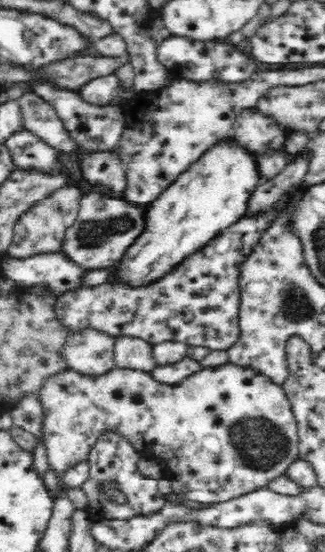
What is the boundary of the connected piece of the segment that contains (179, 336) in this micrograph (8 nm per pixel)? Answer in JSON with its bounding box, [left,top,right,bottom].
[53,195,288,350]

